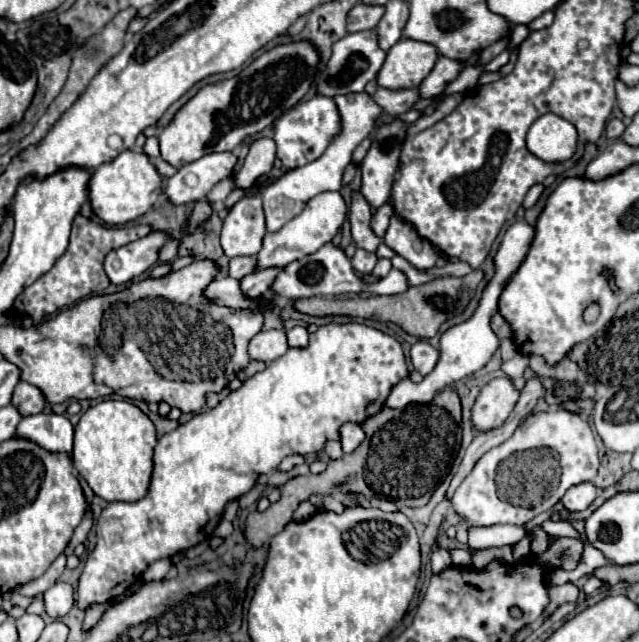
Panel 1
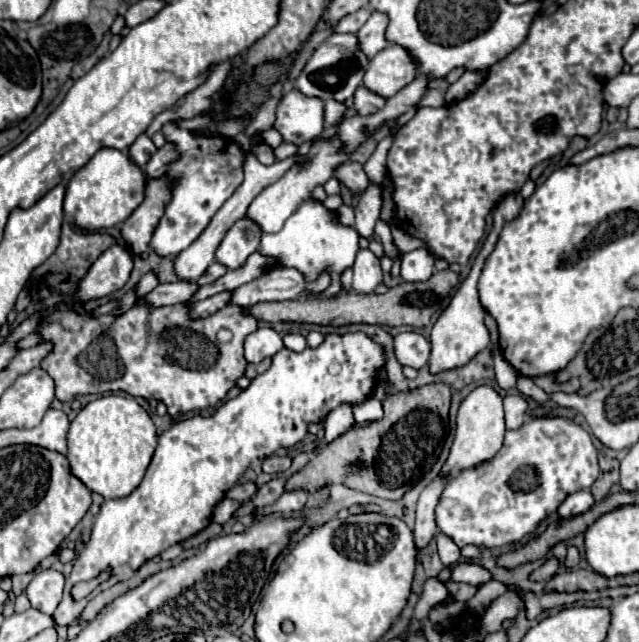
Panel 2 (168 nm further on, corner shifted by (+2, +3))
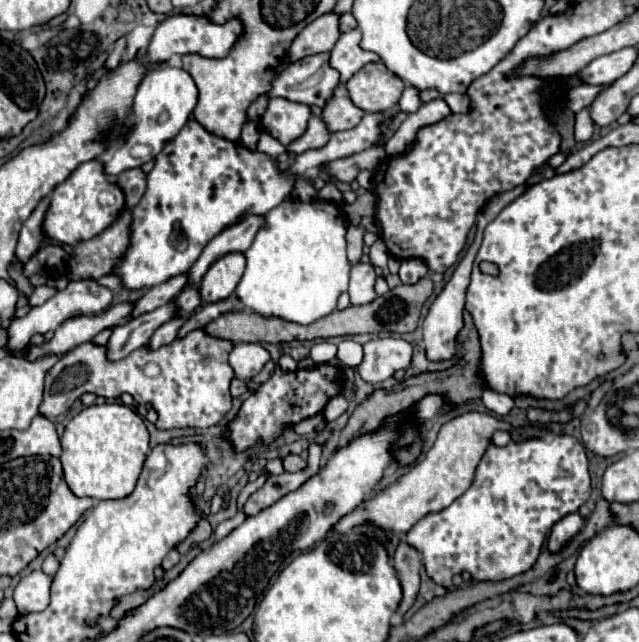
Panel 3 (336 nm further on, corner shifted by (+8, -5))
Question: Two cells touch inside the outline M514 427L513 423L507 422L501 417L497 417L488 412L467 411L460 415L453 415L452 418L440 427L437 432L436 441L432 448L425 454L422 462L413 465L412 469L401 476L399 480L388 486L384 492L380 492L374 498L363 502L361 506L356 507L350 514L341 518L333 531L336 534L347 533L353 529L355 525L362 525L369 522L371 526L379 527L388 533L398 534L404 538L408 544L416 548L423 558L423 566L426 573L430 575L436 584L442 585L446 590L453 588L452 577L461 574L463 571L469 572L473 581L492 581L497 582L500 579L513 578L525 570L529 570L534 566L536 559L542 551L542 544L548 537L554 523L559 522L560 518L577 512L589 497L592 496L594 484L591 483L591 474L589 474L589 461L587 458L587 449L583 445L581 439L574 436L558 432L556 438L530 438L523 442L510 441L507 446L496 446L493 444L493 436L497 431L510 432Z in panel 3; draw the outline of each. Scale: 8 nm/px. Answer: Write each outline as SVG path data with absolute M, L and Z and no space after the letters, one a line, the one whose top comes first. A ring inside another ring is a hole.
M467 411L452 418L440 427L436 441L425 454L422 462L413 465L412 469L399 480L388 486L374 498L363 502L350 514L341 518L333 531L336 534L347 533L355 525L369 522L388 533L398 534L404 538L411 528L428 513L438 512L450 506L456 498L464 494L474 482L476 468L482 456L493 444L497 431L510 432L513 423L507 422L488 412Z
M558 432L556 438L549 440L550 438L551 436L547 438L530 438L523 442L510 441L507 446L490 444L484 453L484 456L482 456L482 460L478 463L472 486L470 486L464 494L456 498L456 500L454 500L450 506L447 506L447 508L439 510L438 512L426 514L426 516L422 517L422 519L420 519L420 521L407 532L404 539L408 544L420 552L426 573L430 575L436 584L442 585L446 590L449 590L453 588L452 577L455 574L461 574L463 571L469 572L473 581L497 582L500 579L513 578L513 576L521 574L521 572L524 572L525 570L529 570L529 568L534 566L536 559L539 558L542 551L542 544L548 537L554 523L559 522L560 518L566 516L566 514L577 512L578 509L589 500L589 497L592 496L594 484L591 483L591 474L589 474L587 449L585 449L581 439L576 439L574 436L563 434L562 432Z

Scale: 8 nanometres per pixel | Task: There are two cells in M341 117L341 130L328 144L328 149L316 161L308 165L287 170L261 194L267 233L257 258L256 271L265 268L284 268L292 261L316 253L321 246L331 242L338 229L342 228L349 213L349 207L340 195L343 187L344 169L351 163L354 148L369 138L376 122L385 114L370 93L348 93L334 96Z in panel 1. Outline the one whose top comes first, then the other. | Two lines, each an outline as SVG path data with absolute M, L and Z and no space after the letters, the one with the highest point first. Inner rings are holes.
M348 93L347 96L334 96L341 117L341 130L328 144L328 149L321 154L316 161L308 162L308 165L287 170L280 178L276 178L273 184L269 184L261 194L265 224L267 232L276 232L288 221L299 215L310 199L325 191L339 191L342 185L344 169L351 163L354 148L364 139L369 138L372 130L376 128L376 122L385 114L384 109L377 105L370 93Z
M325 191L308 201L299 215L288 221L276 232L267 232L257 258L256 271L265 268L284 268L292 261L316 253L321 246L331 242L338 229L342 228L349 213L349 207L339 191Z

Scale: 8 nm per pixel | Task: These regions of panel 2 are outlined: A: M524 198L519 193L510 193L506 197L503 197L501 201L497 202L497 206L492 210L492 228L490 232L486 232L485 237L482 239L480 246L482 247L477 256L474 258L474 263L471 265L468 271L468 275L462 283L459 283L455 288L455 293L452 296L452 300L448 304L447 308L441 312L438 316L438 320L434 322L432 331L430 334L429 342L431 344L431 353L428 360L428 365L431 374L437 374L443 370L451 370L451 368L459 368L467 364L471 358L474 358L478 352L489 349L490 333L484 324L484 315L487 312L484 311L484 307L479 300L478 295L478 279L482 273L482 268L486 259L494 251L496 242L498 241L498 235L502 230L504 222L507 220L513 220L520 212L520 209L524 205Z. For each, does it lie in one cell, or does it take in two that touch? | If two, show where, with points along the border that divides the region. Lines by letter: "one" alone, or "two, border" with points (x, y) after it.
A: one

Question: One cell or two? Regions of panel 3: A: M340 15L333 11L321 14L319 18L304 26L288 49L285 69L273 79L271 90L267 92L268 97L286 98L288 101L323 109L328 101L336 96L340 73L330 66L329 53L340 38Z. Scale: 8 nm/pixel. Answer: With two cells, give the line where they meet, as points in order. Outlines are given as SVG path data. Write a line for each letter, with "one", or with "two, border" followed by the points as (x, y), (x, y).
A: two, border (329, 52), (320, 51), (295, 61), (286, 62)

